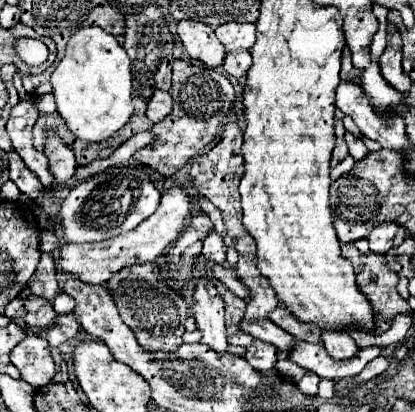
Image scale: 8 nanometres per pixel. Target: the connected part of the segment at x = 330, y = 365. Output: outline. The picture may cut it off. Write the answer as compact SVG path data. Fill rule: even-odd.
M296 340L288 352L288 358L300 368L310 370L320 378L340 380L340 378L350 378L350 376L360 374L364 366L380 354L382 354L382 346L372 346L372 348L362 348L354 358L340 362L340 360L330 358L322 344L310 344L310 342Z

